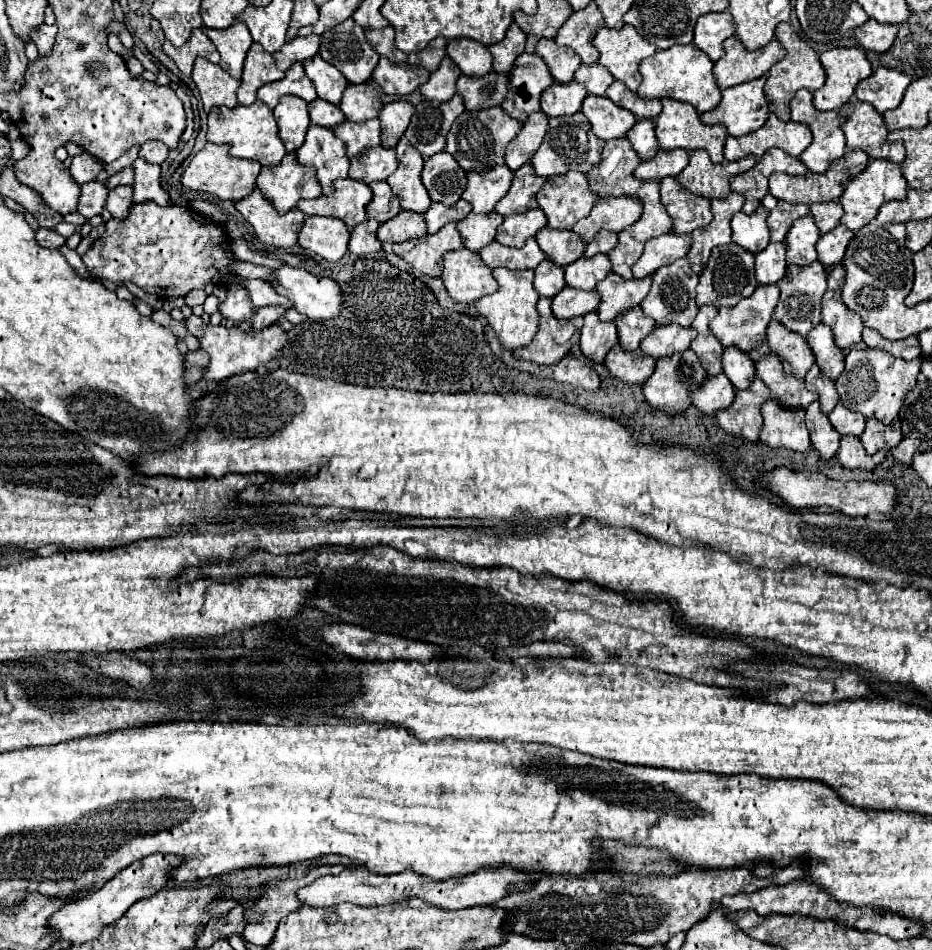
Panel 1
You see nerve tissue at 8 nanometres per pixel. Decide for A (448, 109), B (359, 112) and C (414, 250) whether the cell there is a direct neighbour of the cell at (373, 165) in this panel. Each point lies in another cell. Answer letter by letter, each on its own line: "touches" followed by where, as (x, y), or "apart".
A: apart
B: apart
C: apart

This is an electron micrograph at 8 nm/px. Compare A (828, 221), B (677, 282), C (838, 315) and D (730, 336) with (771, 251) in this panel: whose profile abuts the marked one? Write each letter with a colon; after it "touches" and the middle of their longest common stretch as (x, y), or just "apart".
A: apart
B: apart
C: apart
D: touches (767, 284)

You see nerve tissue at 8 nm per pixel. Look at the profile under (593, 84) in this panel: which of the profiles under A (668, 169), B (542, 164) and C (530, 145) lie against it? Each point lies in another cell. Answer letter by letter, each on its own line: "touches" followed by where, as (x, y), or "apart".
A: apart
B: apart
C: apart

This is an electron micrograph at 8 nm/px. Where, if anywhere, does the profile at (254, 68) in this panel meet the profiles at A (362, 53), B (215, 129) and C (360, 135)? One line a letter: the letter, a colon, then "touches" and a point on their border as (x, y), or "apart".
A: apart
B: touches (249, 103)
C: apart

